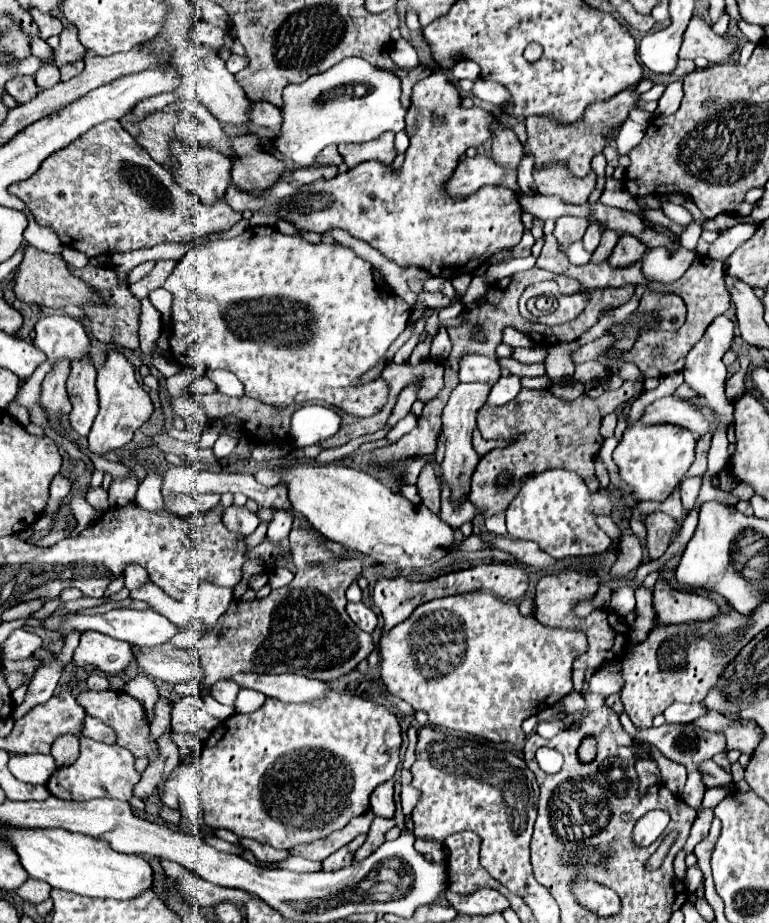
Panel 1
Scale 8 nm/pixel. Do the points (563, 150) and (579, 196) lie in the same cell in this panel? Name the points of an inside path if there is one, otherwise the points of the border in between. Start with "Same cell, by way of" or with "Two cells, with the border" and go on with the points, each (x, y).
Two cells, with the border (533, 169), (539, 169), (540, 166), (553, 165), (553, 163), (565, 163), (565, 167), (568, 167), (568, 170), (578, 178), (586, 176), (591, 169)

